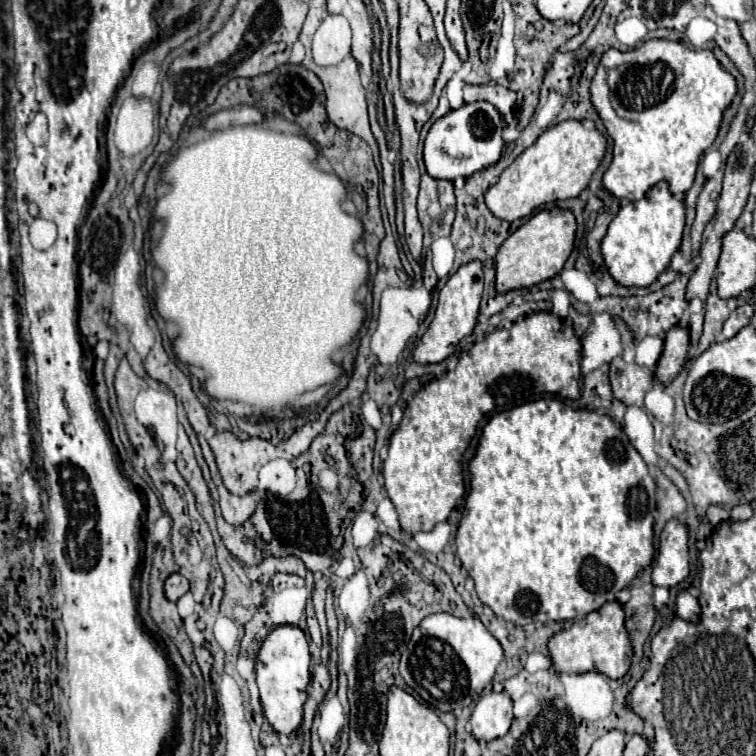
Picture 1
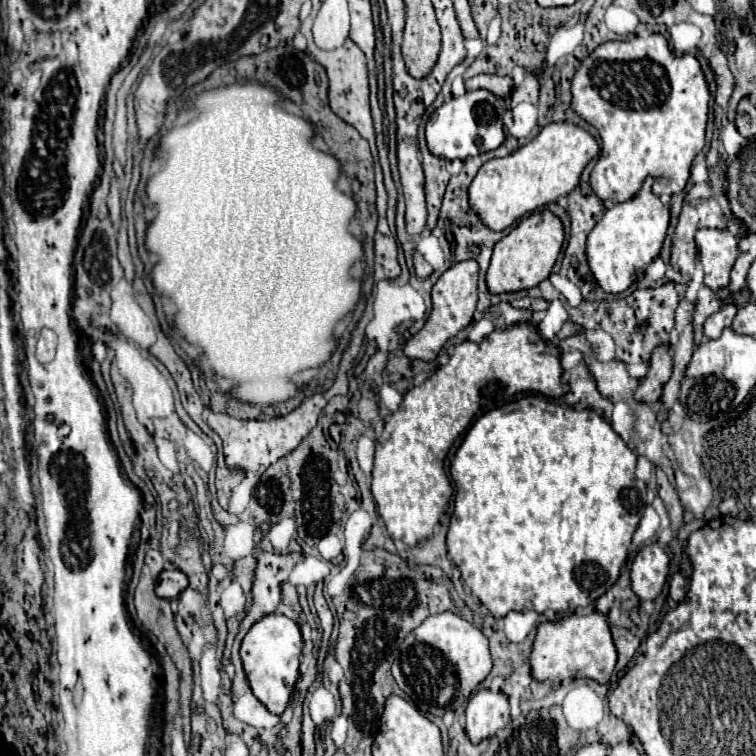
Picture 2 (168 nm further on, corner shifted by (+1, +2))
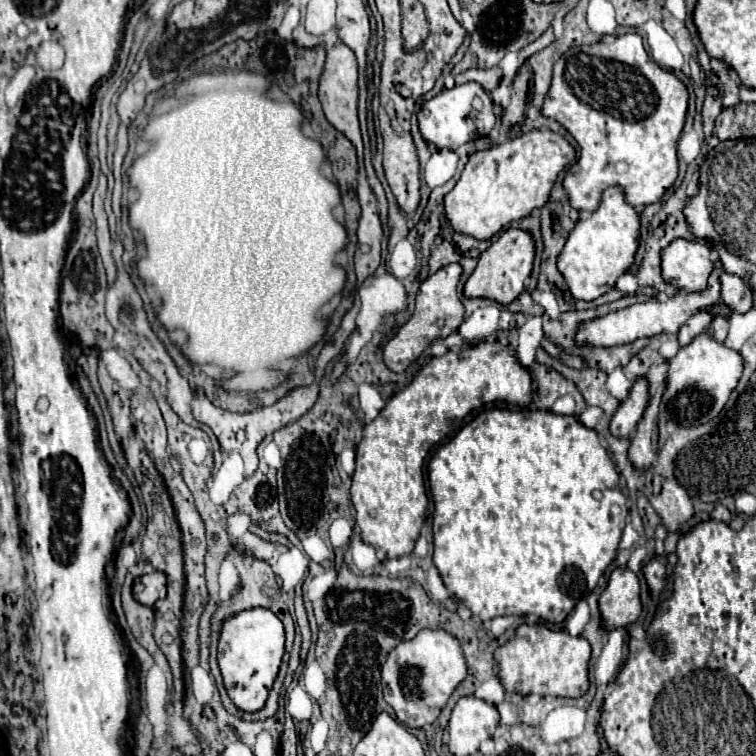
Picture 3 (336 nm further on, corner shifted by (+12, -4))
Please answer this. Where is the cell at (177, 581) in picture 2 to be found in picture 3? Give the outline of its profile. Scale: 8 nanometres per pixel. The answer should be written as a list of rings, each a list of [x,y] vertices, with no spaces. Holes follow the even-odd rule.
[[[160,571],[142,575],[134,581],[134,599],[146,607],[154,607],[156,601],[166,597],[166,575]]]

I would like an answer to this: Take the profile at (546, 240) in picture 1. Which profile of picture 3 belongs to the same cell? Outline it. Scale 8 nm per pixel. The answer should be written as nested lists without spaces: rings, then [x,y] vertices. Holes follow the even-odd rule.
[[[518,227],[506,229],[480,255],[474,273],[470,275],[470,279],[464,285],[464,295],[466,297],[488,297],[488,299],[494,299],[500,305],[512,303],[524,291],[524,283],[532,273],[534,257],[536,257],[536,241],[534,241],[532,233],[518,229]]]

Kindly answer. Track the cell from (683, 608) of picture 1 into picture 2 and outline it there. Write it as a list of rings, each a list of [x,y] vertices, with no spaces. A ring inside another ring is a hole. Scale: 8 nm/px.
[[[673,573],[669,577],[669,595],[673,597],[673,601],[683,601],[685,599],[685,579],[679,573]]]

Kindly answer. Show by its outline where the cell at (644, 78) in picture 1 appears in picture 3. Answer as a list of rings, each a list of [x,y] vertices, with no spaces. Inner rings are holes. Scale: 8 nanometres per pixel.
[[[622,35],[614,43],[592,43],[576,49],[568,49],[554,65],[552,87],[546,95],[542,113],[556,119],[576,139],[580,147],[578,161],[564,177],[564,187],[570,197],[570,205],[578,211],[596,211],[602,201],[602,193],[608,187],[622,187],[628,203],[634,207],[658,203],[662,195],[674,185],[678,177],[678,139],[686,123],[688,113],[688,89],[672,73],[652,61],[642,45],[640,35]]]

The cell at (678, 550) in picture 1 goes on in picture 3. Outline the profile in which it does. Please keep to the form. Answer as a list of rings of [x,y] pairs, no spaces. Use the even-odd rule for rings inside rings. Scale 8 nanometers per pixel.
[[[618,567],[612,571],[608,587],[600,597],[600,611],[608,629],[630,625],[638,619],[642,611],[640,579],[632,569]]]

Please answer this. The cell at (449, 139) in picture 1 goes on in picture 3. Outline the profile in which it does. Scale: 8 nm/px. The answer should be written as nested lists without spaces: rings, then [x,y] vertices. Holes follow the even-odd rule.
[[[466,83],[466,85],[456,85],[454,89],[444,89],[440,95],[428,99],[420,113],[418,113],[418,123],[420,123],[420,133],[426,143],[430,143],[434,149],[458,149],[460,145],[474,141],[480,135],[488,135],[496,123],[494,111],[492,111],[492,99],[490,95],[476,83]],[[480,97],[482,99],[482,109],[476,111],[472,107],[472,99]]]

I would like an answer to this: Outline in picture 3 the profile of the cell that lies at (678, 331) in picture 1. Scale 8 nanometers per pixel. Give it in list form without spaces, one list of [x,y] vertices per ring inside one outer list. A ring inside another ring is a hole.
[[[638,377],[634,381],[634,387],[632,387],[630,395],[626,397],[626,401],[620,403],[618,411],[614,413],[614,417],[610,421],[612,435],[628,437],[636,429],[636,425],[642,419],[642,413],[644,413],[644,409],[648,405],[648,397],[650,397],[648,379],[646,377]]]

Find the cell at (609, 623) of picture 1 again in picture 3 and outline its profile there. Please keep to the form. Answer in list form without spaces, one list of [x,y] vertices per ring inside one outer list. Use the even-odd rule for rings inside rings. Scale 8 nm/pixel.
[[[520,625],[514,639],[496,649],[494,659],[500,669],[500,681],[508,693],[582,697],[590,687],[590,655],[590,643],[584,637],[572,637],[566,629]]]

